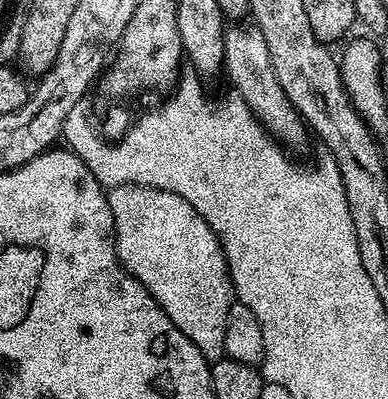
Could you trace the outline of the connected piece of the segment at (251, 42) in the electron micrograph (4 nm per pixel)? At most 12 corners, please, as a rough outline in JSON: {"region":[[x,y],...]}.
{"region":[[258,28],[223,33],[234,95],[284,146],[309,140]]}

